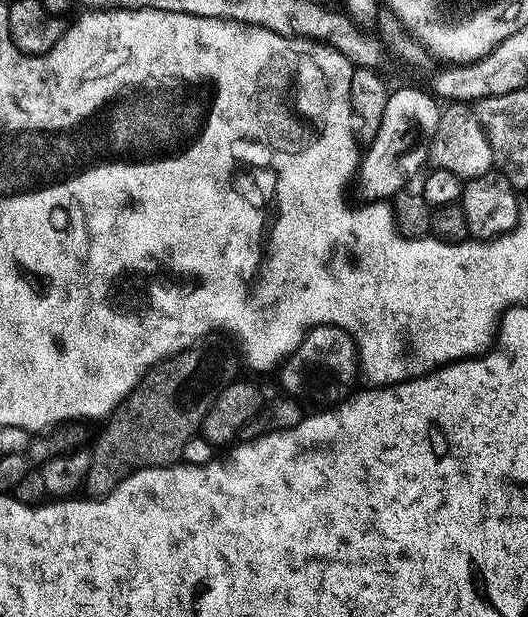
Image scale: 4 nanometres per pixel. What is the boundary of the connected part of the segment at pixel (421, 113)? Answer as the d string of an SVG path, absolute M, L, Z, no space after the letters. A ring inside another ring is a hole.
M399 87L396 91L394 88L388 94L381 129L377 129L375 140L366 144L359 161L357 187L359 183L360 193L367 198L364 200L390 200L408 186L407 182L415 174L418 176L424 170L431 153L431 142L437 133L440 110L434 94L426 95L415 87Z

